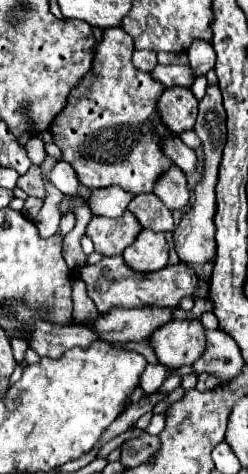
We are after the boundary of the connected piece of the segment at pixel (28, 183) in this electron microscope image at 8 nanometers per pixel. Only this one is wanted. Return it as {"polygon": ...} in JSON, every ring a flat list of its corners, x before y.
{"polygon":[[31,166,23,176,19,176,17,186,27,194,35,198,45,198,45,184,39,166]]}

